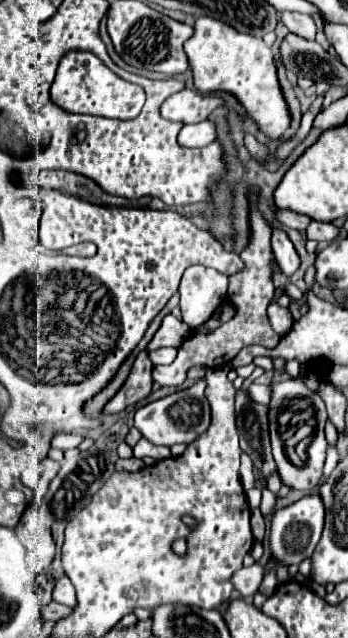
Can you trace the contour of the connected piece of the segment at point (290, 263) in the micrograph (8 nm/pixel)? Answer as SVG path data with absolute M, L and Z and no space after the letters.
M281 229L273 231L273 235L271 235L271 247L273 247L273 255L275 255L275 261L277 261L279 269L287 277L291 277L299 269L301 261L299 261L299 255L297 255L293 243L285 235L285 231L281 231Z

